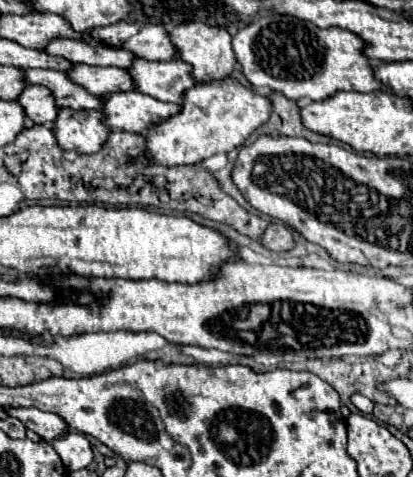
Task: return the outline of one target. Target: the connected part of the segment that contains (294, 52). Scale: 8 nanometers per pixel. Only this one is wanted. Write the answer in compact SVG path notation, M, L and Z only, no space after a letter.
M263 17L233 37L233 51L253 87L271 87L289 99L323 101L339 91L371 93L385 89L375 79L373 65L365 55L365 41L345 29L321 29L293 17Z

